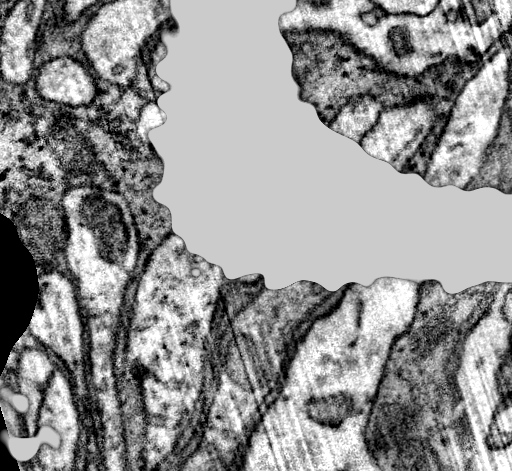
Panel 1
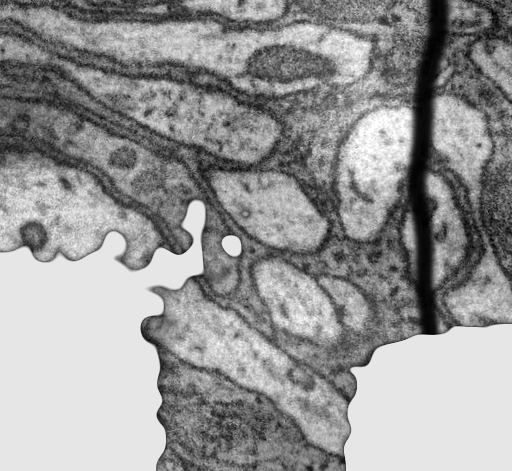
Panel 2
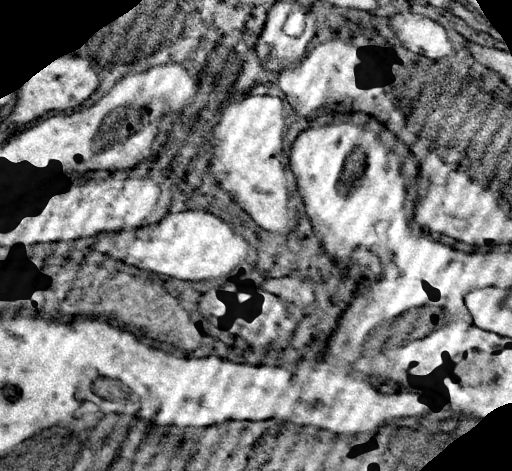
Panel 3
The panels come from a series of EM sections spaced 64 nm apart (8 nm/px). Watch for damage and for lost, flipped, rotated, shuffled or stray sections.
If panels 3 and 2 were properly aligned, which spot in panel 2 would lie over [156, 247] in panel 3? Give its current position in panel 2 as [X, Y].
[233, 187]

